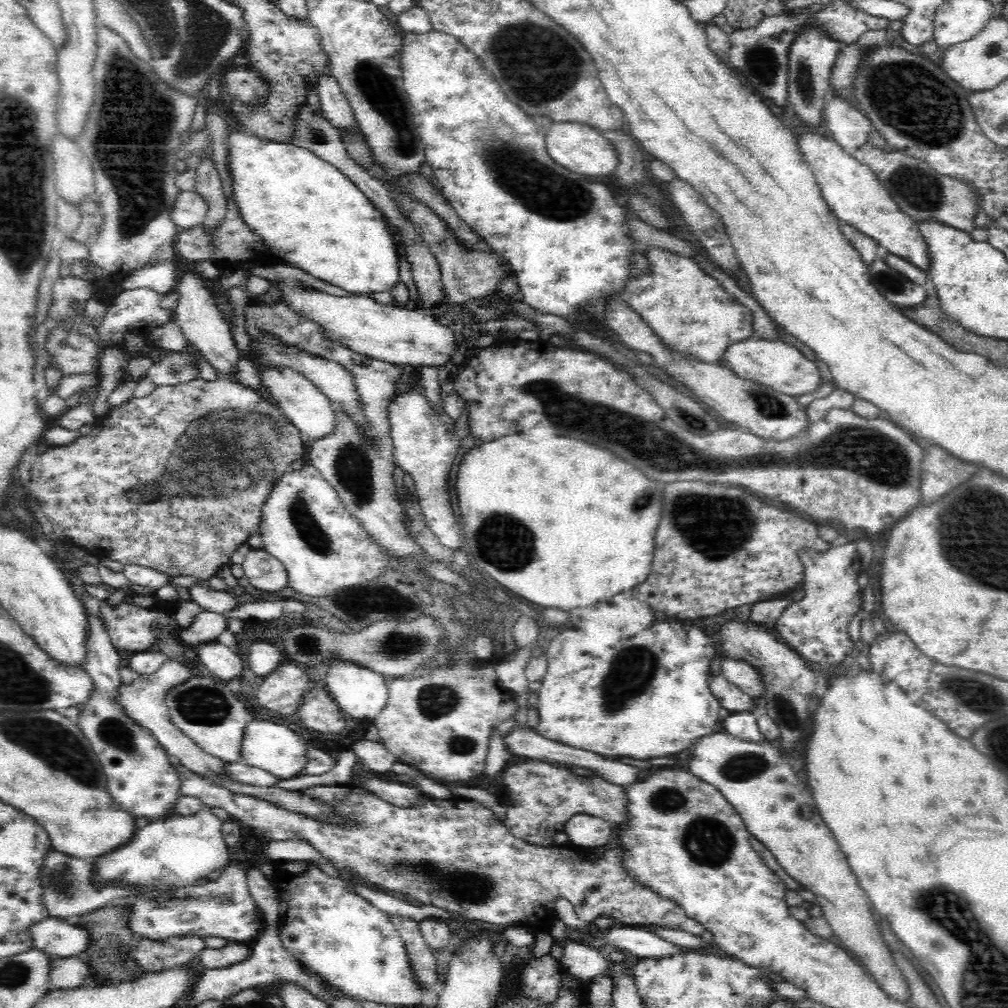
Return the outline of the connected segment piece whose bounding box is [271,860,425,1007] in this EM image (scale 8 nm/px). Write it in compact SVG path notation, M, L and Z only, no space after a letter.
M271 862L271 877L279 895L279 937L290 956L300 962L306 971L322 978L326 984L334 985L345 996L372 1001L386 1006L413 1007L424 998L421 982L409 961L404 941L388 913L376 909L359 896L348 883L339 877L330 878L314 862Z

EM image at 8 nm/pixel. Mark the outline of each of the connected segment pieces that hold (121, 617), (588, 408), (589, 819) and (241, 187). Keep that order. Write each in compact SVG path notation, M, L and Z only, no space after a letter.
M156 600L147 608L138 608L137 605L122 603L118 608L112 608L108 604L100 605L101 616L104 616L104 626L112 644L120 650L134 650L142 652L148 650L156 642L156 634L152 632L152 624L160 624L162 630L174 630L176 621L173 617L177 605L174 602Z
M498 339L490 346L482 348L478 352L478 357L467 359L460 374L454 378L454 389L460 398L464 399L468 410L468 425L470 425L470 432L474 436L479 436L484 442L496 440L504 434L516 434L516 432L524 432L536 428L539 425L545 425L544 422L549 423L551 430L556 430L556 434L566 434L584 442L594 442L596 446L602 446L614 454L618 454L620 458L625 459L628 463L633 463L638 467L648 478L659 481L661 484L673 483L680 481L700 481L707 483L722 483L722 484L740 484L740 487L748 486L752 488L752 492L758 493L762 498L778 501L783 505L789 506L796 510L805 512L807 516L813 518L816 522L843 524L845 530L854 530L854 528L862 528L866 532L880 532L884 528L890 527L890 524L897 523L903 519L908 512L912 511L914 506L919 505L922 500L921 492L921 470L922 461L925 455L925 450L922 449L910 432L898 427L896 424L888 420L866 419L856 414L851 408L844 410L843 408L831 408L824 419L819 422L810 422L806 431L799 432L798 435L792 438L774 439L762 438L757 434L752 434L749 429L744 428L726 428L726 430L716 430L706 434L706 436L696 436L680 426L677 426L672 420L669 420L665 414L665 410L656 404L656 400L652 398L650 392L646 388L641 388L633 377L624 370L617 368L610 360L601 358L598 354L590 351L584 351L576 348L556 347L549 340L537 339L535 341L527 341L523 339Z
M578 813L563 824L570 843L582 848L602 847L612 836L612 824L600 817Z
M232 126L227 148L233 201L244 222L263 238L263 243L277 258L286 265L301 268L354 294L390 291L398 284L400 259L382 213L339 168L306 150L306 147L263 140Z

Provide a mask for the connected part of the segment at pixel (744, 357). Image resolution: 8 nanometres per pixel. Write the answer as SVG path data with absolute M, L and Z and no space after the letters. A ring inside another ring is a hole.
M752 336L745 341L734 343L726 349L722 362L740 378L758 382L793 397L816 392L823 382L817 364L806 358L796 347L780 339L760 339Z

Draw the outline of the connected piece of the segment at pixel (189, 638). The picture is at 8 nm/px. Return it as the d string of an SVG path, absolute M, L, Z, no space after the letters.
M203 610L188 628L182 629L178 640L184 647L194 648L197 644L217 640L227 630L226 627L226 619L222 613Z

